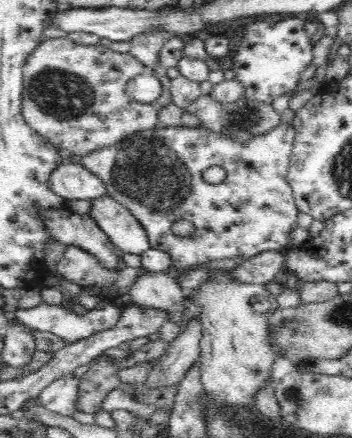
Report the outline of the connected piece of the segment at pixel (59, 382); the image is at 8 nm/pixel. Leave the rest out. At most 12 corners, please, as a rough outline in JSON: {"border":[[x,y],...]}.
{"border":[[74,373],[57,377],[40,392],[39,403],[72,417],[80,382]]}

